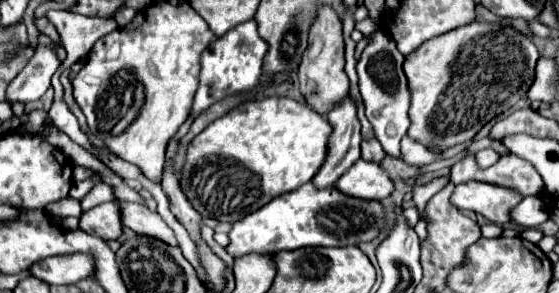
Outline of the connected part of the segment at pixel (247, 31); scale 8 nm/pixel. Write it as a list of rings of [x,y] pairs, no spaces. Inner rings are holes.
[[[255,20],[239,24],[231,32],[227,32],[225,36],[211,42],[209,48],[201,56],[199,88],[197,88],[189,116],[195,120],[211,104],[223,100],[225,96],[233,96],[237,92],[255,88],[261,82],[261,76],[263,76],[265,54],[267,54],[267,42],[259,36]]]

